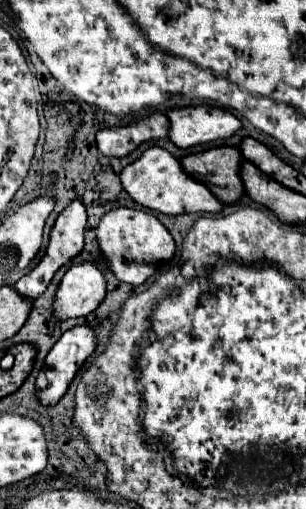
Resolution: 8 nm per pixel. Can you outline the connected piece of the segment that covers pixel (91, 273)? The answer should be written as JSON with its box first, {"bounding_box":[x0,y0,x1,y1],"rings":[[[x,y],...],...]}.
{"bounding_box":[55,260,107,320],"rings":[[[91,260],[73,264],[57,290],[55,314],[63,320],[91,314],[107,294],[107,280],[101,268]]]}

